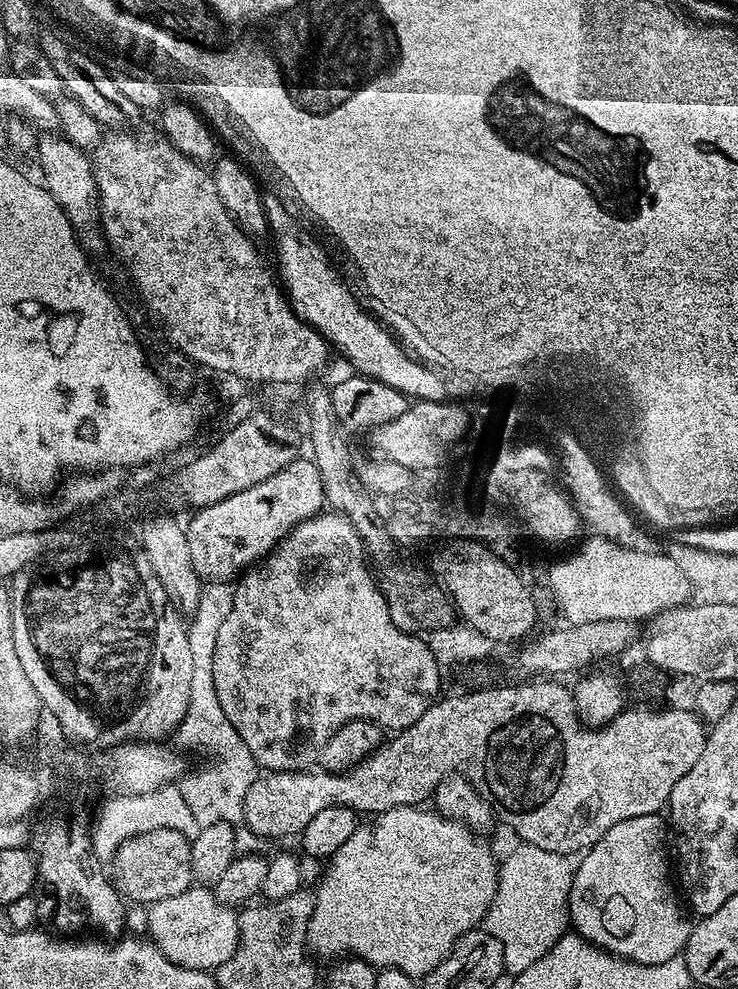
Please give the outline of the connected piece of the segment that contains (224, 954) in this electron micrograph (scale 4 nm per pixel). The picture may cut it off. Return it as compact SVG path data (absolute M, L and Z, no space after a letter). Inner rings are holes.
M193 886L174 898L160 900L151 905L148 924L164 953L186 968L216 970L219 964L227 965L239 949L242 930L235 912L220 901L208 886Z

